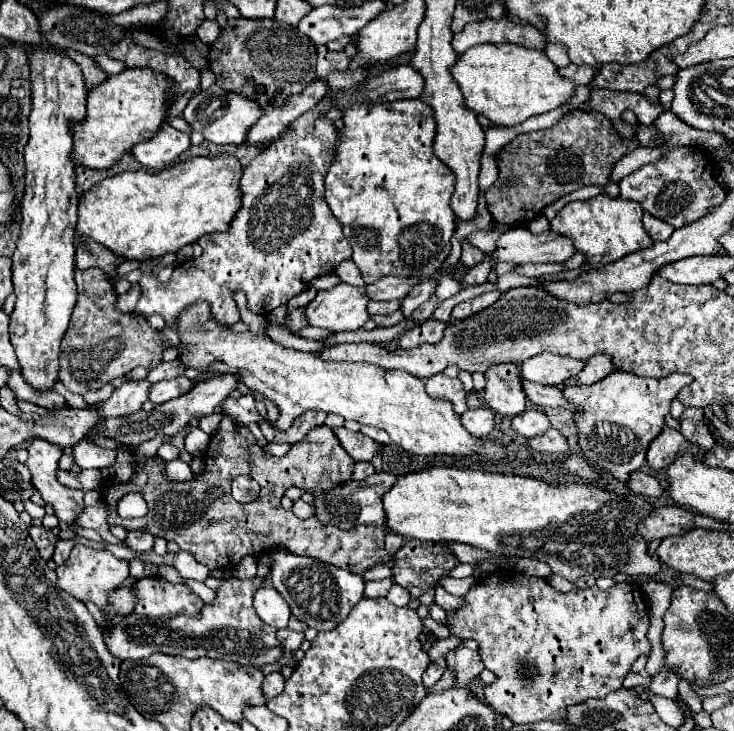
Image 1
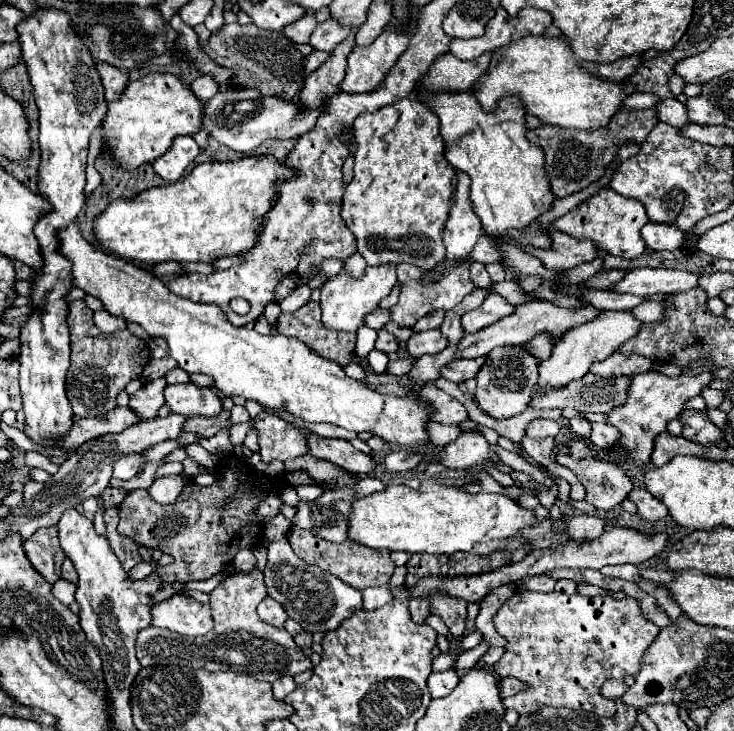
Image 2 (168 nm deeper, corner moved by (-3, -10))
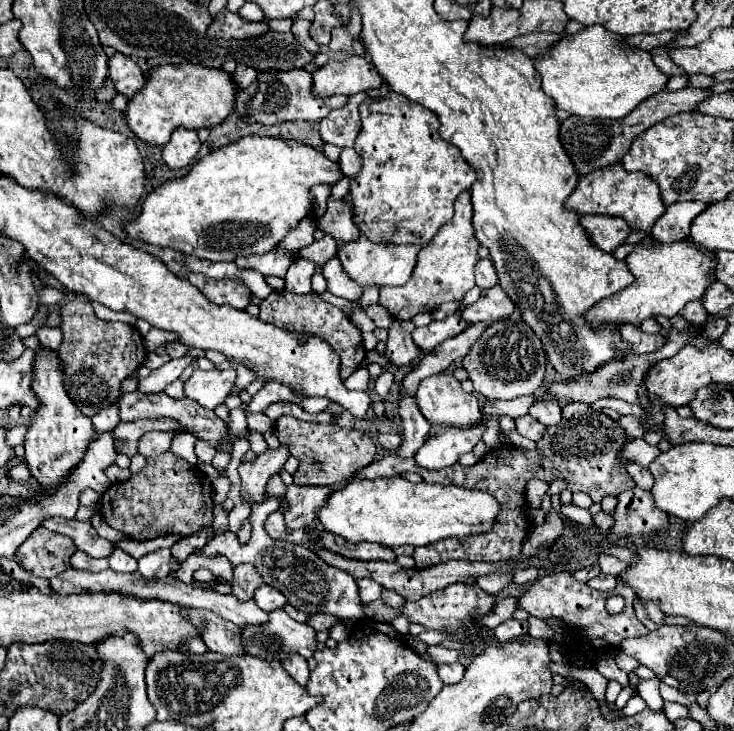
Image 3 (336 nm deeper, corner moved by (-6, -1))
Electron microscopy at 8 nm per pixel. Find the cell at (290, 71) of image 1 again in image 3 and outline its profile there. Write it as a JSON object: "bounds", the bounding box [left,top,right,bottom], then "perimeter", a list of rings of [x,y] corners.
{"bounds":[208,9,270,39],"perimeter":[[[222,9],[216,19],[208,27],[208,35],[212,39],[252,39],[260,37],[270,29],[268,21],[246,21],[238,13]]]}

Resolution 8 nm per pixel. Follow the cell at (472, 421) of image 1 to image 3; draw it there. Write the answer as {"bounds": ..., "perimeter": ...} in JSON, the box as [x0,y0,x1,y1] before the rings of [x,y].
{"bounds":[414,427,484,469],"perimeter":[[[474,427],[472,431],[460,431],[460,429],[448,429],[440,433],[438,437],[428,439],[418,453],[414,455],[416,463],[424,469],[444,469],[454,465],[460,455],[472,453],[474,445],[480,441],[484,427]]]}

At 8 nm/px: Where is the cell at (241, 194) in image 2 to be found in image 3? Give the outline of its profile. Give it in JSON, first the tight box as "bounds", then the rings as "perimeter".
{"bounds":[124,135,342,261],"perimeter":[[[250,135],[250,137],[244,137],[228,147],[220,147],[212,153],[208,153],[206,157],[198,159],[194,163],[194,167],[184,175],[184,177],[178,177],[178,179],[172,179],[172,181],[166,181],[162,183],[160,187],[156,187],[148,197],[146,201],[142,203],[142,211],[136,219],[128,221],[124,225],[124,231],[130,239],[140,239],[144,243],[150,243],[150,245],[158,245],[158,247],[170,247],[174,251],[180,251],[184,255],[194,255],[194,257],[200,257],[200,259],[208,259],[208,261],[234,261],[238,255],[262,255],[262,253],[268,253],[272,251],[280,241],[282,237],[298,225],[300,219],[308,217],[310,215],[310,203],[314,201],[314,197],[310,195],[310,187],[316,185],[316,183],[336,183],[342,179],[342,173],[340,173],[340,167],[338,163],[332,163],[330,159],[324,157],[322,151],[318,149],[312,149],[308,145],[302,145],[298,141],[284,141],[280,137],[260,137],[260,135]]]}

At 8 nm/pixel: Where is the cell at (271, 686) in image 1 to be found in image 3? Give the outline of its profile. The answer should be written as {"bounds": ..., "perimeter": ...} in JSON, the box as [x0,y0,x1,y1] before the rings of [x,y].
{"bounds":[282,655,310,685],"perimeter":[[[290,655],[290,657],[286,657],[286,659],[282,661],[282,665],[284,665],[284,669],[288,671],[288,675],[290,675],[296,683],[300,683],[300,685],[306,685],[306,683],[308,683],[310,671],[308,671],[306,659],[302,659],[300,655]]]}

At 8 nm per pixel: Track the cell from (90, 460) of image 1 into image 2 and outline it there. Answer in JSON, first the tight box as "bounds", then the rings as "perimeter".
{"bounds":[113,454,145,480],"perimeter":[[[143,454],[123,456],[123,458],[119,458],[119,460],[115,462],[115,466],[113,466],[113,476],[115,476],[115,478],[121,478],[121,480],[129,480],[129,478],[133,478],[133,476],[139,472],[141,464],[145,464],[145,456],[143,456]]]}

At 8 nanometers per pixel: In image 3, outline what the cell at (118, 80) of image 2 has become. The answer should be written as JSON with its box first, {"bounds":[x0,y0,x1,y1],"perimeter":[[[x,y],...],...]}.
{"bounds":[108,53,144,97],"perimeter":[[[114,53],[108,59],[108,69],[116,91],[126,97],[132,97],[144,85],[144,75],[132,57]]]}

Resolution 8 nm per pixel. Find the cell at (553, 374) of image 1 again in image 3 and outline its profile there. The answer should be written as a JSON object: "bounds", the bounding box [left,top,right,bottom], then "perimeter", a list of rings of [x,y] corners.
{"bounds":[584,241,714,331],"perimeter":[[[686,241],[678,243],[662,243],[658,247],[636,247],[626,257],[628,269],[634,273],[636,281],[618,291],[616,295],[610,295],[602,301],[598,301],[592,309],[584,313],[584,319],[594,331],[600,331],[604,325],[624,325],[632,323],[634,327],[640,327],[644,319],[662,315],[662,317],[674,317],[680,313],[680,309],[688,301],[696,301],[704,295],[704,291],[710,287],[708,273],[714,269],[714,261],[700,253],[698,249],[690,247]]]}

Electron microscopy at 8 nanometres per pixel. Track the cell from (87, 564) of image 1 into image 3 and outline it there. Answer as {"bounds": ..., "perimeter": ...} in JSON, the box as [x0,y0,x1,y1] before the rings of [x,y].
{"bounds":[138,549,170,579],"perimeter":[[[158,549],[152,551],[144,557],[138,559],[138,571],[144,577],[154,577],[154,579],[164,579],[170,575],[168,569],[168,559],[170,559],[170,549]]]}

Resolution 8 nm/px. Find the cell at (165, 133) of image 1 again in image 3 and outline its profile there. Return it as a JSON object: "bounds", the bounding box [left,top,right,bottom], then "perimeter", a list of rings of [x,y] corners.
{"bounds":[162,129,200,169],"perimeter":[[[176,129],[172,139],[162,147],[162,159],[170,169],[184,169],[200,151],[200,139],[192,129]]]}

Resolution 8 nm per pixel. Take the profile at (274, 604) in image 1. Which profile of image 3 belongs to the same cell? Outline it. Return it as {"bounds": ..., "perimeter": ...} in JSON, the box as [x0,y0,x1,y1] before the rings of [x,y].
{"bounds":[254,585,286,613],"perimeter":[[[260,585],[254,593],[254,601],[266,613],[274,611],[274,609],[282,609],[286,605],[286,597],[270,585]]]}

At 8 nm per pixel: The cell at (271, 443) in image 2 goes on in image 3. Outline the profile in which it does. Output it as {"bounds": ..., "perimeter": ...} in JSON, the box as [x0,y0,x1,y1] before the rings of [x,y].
{"bounds":[238,445,290,503],"perimeter":[[[280,445],[278,449],[266,449],[264,453],[256,455],[256,459],[251,462],[242,463],[238,467],[242,479],[242,499],[248,503],[252,501],[262,503],[266,481],[282,471],[288,457],[290,457],[288,447]]]}

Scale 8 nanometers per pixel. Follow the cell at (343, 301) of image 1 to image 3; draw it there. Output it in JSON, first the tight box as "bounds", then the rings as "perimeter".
{"bounds":[338,235,420,289],"perimeter":[[[362,235],[358,241],[346,243],[344,247],[340,247],[338,259],[340,259],[346,275],[352,277],[352,281],[356,281],[362,289],[386,287],[386,285],[398,287],[410,279],[412,269],[416,265],[418,251],[420,251],[420,247],[416,247],[416,245],[374,245],[372,241],[368,241]]]}

